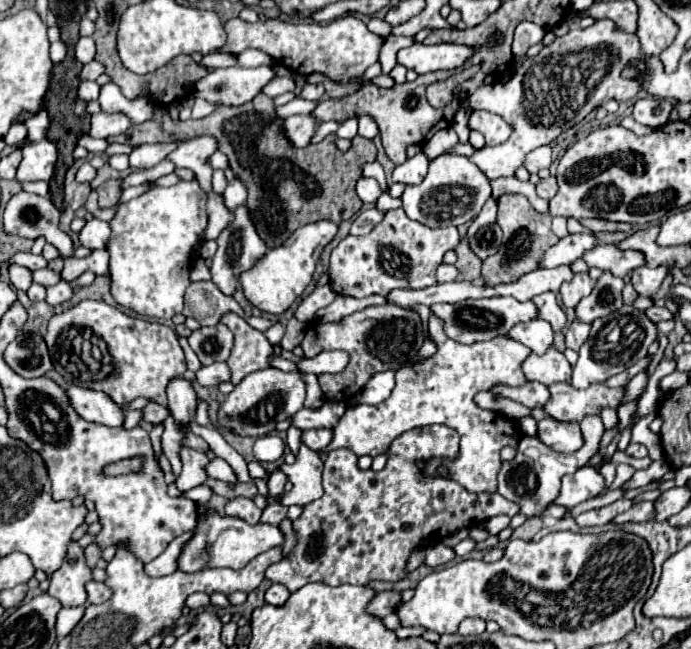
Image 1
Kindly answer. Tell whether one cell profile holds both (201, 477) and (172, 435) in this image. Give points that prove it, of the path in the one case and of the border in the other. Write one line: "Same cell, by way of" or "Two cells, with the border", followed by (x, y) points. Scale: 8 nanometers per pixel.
Two cells, with the border (176, 478), (179, 477), (179, 475), (181, 475), (183, 470), (180, 452), (181, 449), (184, 447)

